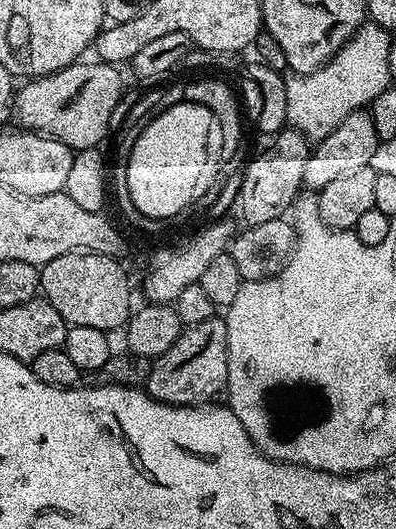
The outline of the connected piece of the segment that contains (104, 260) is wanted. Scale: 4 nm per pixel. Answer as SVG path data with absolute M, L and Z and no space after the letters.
M93 252L62 254L62 258L54 258L54 262L40 268L40 292L43 299L50 301L54 310L58 310L58 314L62 314L64 323L69 326L74 324L94 326L106 333L111 333L112 328L123 329L128 323L133 304L132 292L128 289L128 276L124 273L124 268L120 263L121 261L117 257L99 256Z

